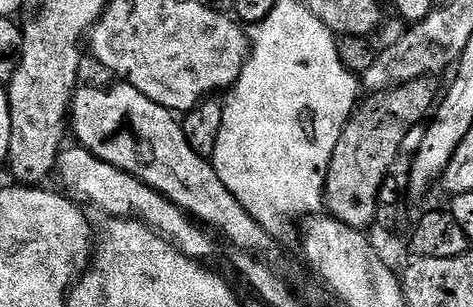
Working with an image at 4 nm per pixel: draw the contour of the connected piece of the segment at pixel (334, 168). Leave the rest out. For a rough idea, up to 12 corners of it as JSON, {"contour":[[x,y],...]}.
{"contour":[[433,77],[369,93],[331,157],[328,212],[365,231]]}

